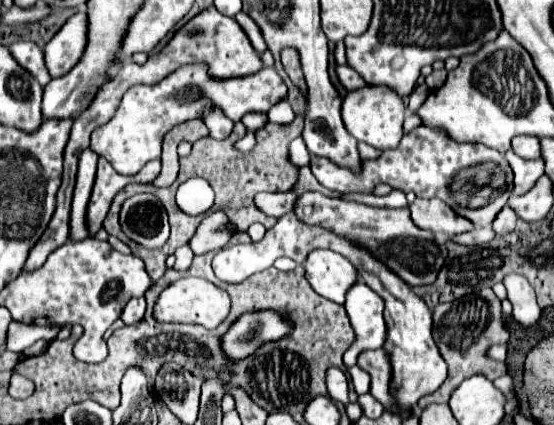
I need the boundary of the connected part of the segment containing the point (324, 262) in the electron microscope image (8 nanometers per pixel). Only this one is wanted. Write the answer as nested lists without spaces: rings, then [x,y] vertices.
[[[314,249],[306,263],[306,279],[312,285],[312,289],[334,301],[344,305],[348,287],[358,281],[356,267],[340,253],[334,253],[330,249]]]

